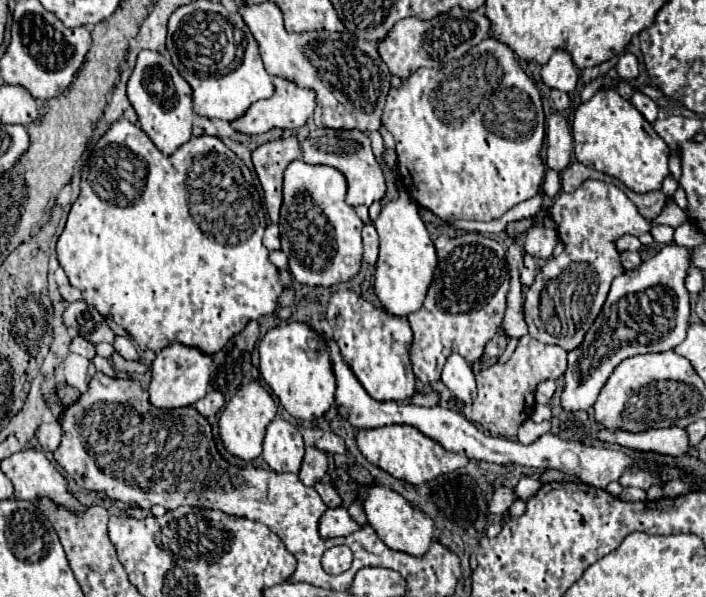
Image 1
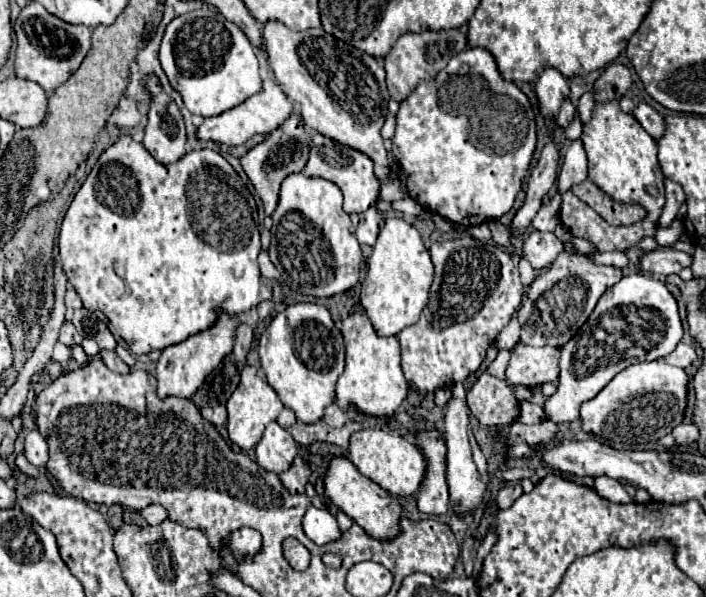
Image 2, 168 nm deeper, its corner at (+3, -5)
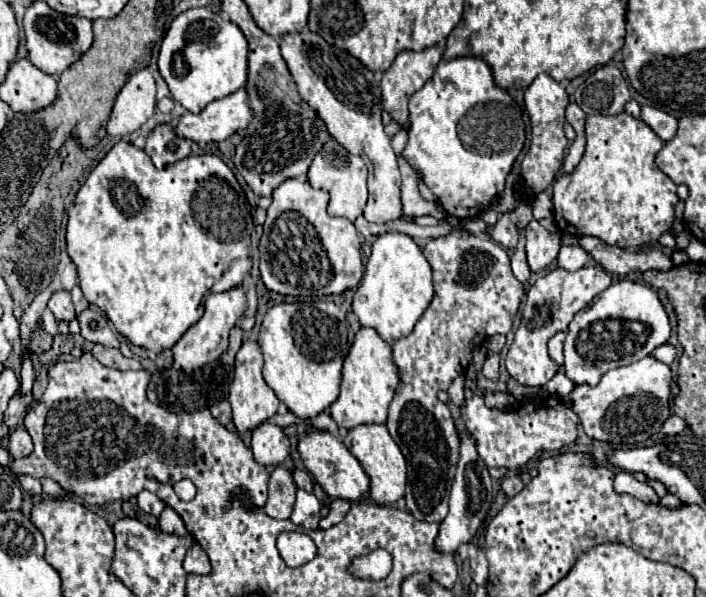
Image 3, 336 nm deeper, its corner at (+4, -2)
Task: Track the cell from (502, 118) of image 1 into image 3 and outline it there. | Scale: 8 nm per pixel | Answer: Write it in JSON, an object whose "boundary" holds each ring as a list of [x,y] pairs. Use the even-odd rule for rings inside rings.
{"boundary":[[[481,58],[441,60],[431,80],[409,100],[409,142],[403,158],[417,170],[449,216],[477,214],[503,192],[505,178],[525,142],[517,102],[493,82]]]}

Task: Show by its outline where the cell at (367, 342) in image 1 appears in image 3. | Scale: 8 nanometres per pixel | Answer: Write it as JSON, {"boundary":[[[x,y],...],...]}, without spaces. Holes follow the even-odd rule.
{"boundary":[[[361,328],[355,334],[355,342],[345,358],[341,394],[329,406],[329,414],[341,428],[347,430],[369,422],[383,424],[387,420],[387,410],[393,400],[397,384],[399,376],[395,364],[391,362],[391,346],[373,328]]]}

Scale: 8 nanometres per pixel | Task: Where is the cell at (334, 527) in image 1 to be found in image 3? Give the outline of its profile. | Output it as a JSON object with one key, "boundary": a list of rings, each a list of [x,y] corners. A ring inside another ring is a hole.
{"boundary":[[[297,490],[295,494],[295,504],[293,504],[293,510],[291,510],[291,516],[289,520],[297,526],[303,526],[303,528],[317,528],[319,524],[319,500],[305,492],[305,490]]]}

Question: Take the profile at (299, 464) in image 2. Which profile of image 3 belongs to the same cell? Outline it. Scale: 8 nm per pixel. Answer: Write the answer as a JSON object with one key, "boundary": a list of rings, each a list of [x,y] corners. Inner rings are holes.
{"boundary":[[[277,466],[271,472],[269,480],[269,500],[265,504],[265,512],[273,518],[289,518],[289,508],[293,508],[293,492],[295,484],[291,478],[291,472],[283,466]]]}

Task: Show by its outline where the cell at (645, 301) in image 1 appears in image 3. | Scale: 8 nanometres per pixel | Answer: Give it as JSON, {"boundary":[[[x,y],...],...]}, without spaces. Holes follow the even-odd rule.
{"boundary":[[[621,280],[595,296],[593,302],[579,310],[569,322],[565,340],[565,374],[575,384],[597,384],[611,368],[649,356],[657,346],[669,340],[669,334],[669,318],[655,290],[647,284]]]}

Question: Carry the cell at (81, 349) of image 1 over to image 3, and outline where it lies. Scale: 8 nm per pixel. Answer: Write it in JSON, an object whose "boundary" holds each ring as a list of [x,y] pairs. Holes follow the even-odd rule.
{"boundary":[[[67,290],[53,292],[53,296],[49,298],[49,308],[57,320],[67,320],[67,322],[73,320],[73,302]]]}

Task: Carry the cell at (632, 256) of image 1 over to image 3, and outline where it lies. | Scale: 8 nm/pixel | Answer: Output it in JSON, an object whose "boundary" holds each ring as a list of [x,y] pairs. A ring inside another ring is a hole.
{"boundary":[[[563,246],[559,250],[559,256],[557,256],[557,266],[559,268],[565,268],[565,270],[573,272],[573,270],[579,270],[579,268],[583,268],[587,264],[593,264],[593,260],[589,258],[589,254],[583,248],[577,248],[577,246],[565,248]]]}

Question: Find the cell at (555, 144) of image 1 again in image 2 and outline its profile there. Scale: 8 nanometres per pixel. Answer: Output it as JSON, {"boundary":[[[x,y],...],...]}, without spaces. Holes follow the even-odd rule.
{"boundary":[[[550,139],[544,149],[542,155],[538,159],[538,165],[532,169],[530,179],[528,179],[528,189],[526,189],[526,203],[522,205],[522,209],[518,209],[512,225],[514,225],[514,235],[522,235],[532,217],[536,215],[536,211],[542,205],[542,197],[550,191],[550,187],[556,183],[556,175],[558,175],[558,161],[560,161],[560,149],[558,143],[554,139]]]}

